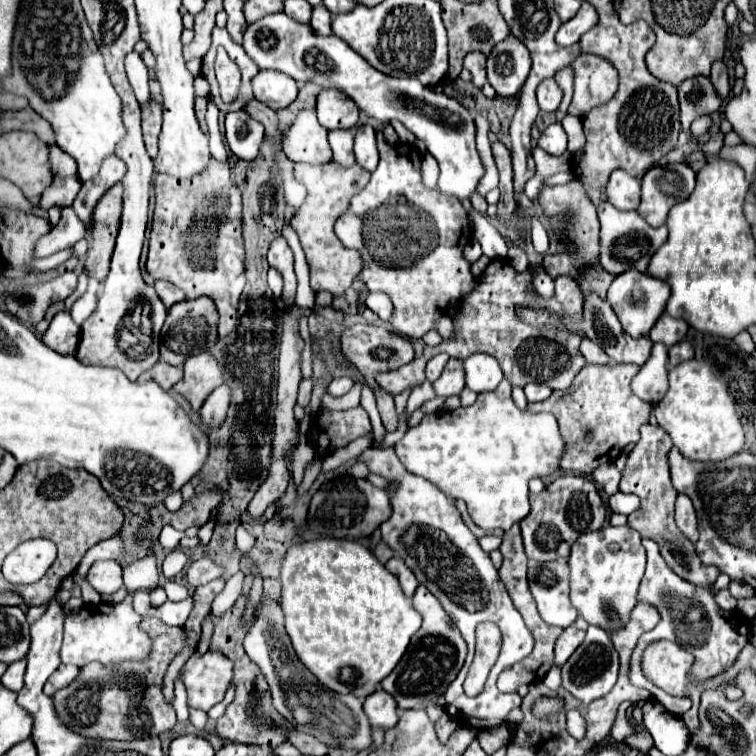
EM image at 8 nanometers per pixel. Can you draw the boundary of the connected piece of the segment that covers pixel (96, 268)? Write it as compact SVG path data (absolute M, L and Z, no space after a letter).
M121 183L113 185L113 189L109 189L105 197L101 197L97 209L93 211L93 237L89 239L89 251L83 259L83 271L87 273L87 277L97 279L99 283L103 283L109 273L109 261L121 223L121 195Z

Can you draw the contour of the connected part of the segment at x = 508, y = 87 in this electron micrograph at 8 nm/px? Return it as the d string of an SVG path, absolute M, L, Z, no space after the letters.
M509 35L497 43L487 59L487 79L501 97L515 97L531 69L529 49Z

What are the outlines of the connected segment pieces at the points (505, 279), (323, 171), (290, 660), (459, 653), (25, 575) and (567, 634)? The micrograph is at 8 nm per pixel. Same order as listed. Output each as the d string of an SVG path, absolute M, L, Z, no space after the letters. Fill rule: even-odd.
M493 259L485 273L475 279L473 293L461 299L461 317L453 321L455 335L451 339L443 339L435 347L425 345L423 355L405 367L381 373L377 377L379 385L395 397L405 389L413 389L425 381L425 365L437 353L449 353L451 357L459 359L473 353L489 353L499 361L505 379L509 379L513 385L525 387L527 383L543 383L551 389L567 389L585 365L585 357L579 351L583 337L579 333L569 333L567 329L553 329L553 325L531 327L529 323L521 321L515 313L515 307L529 305L529 295L525 289L525 273L515 273L507 259Z
M331 161L317 167L307 163L295 163L295 177L307 187L307 197L305 197L305 205L301 205L301 211L293 215L291 225L297 231L301 247L307 255L307 263L311 269L311 289L341 295L345 289L351 287L353 279L361 273L363 261L361 261L361 253L347 249L337 239L333 225L337 217L349 209L351 197L357 195L369 183L371 175L359 165L353 165L347 169Z
M263 601L257 611L247 635L245 635L245 653L249 659L261 669L265 679L269 681L273 707L299 731L313 735L317 741L325 743L329 749L345 749L345 751L367 751L373 745L371 725L365 717L363 703L353 695L339 695L323 687L309 671L303 669L299 659L295 657L289 635L283 625L283 609L281 601ZM289 665L293 673L289 673ZM295 677L295 679L293 679Z
M419 585L413 595L413 607L421 613L423 625L411 637L411 643L397 667L381 681L381 687L397 701L399 709L413 709L421 703L437 701L437 697L445 693L449 683L461 671L467 653L461 633L457 633L457 627L449 621L449 615L441 609L437 597L431 595L423 585Z
M29 539L17 545L3 563L3 575L12 584L32 584L43 577L57 557L57 547L49 539Z
M573 625L567 627L567 629L561 633L561 637L557 639L553 665L555 665L555 667L561 667L561 665L573 655L573 651L583 643L583 639L585 639L585 631L579 631L579 629L573 627Z

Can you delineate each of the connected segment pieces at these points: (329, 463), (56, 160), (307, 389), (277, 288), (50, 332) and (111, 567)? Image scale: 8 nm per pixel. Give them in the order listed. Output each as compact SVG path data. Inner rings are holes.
M367 433L367 435L363 435L363 437L355 439L355 441L351 441L347 447L343 447L343 449L339 449L339 451L333 451L329 457L325 457L325 461L323 461L323 473L325 473L325 471L333 471L333 469L337 469L339 465L345 465L345 463L353 461L361 451L369 449L369 447L371 447L371 437L373 437L373 435Z
M49 145L49 167L55 177L75 177L77 175L77 163L57 145Z
M303 379L303 381L301 381L301 385L299 385L299 395L297 395L297 405L299 405L299 407L307 407L309 399L311 399L311 387L313 387L311 379Z
M269 269L269 287L271 287L271 291L273 291L273 295L275 297L279 297L281 295L281 289L283 289L283 277L281 277L281 273L277 271L277 269Z
M61 311L53 317L49 329L43 335L43 343L61 355L75 355L79 345L79 327L73 325L69 313Z
M97 561L87 573L87 581L99 595L117 593L123 585L121 565L117 561Z

